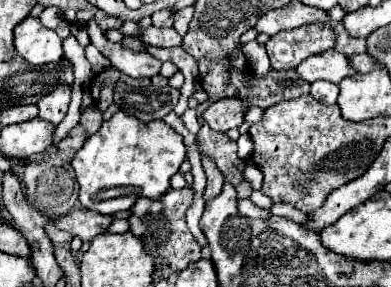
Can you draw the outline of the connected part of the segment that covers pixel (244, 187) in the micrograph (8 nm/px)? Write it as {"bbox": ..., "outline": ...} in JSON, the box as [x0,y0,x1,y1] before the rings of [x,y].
{"bbox":[196,123,252,199],"outline":[[[202,123],[196,141],[200,145],[200,153],[212,157],[224,179],[236,187],[238,199],[248,199],[252,195],[252,185],[242,175],[246,163],[236,155],[236,141],[232,141],[224,133],[212,131],[206,123]]]}

